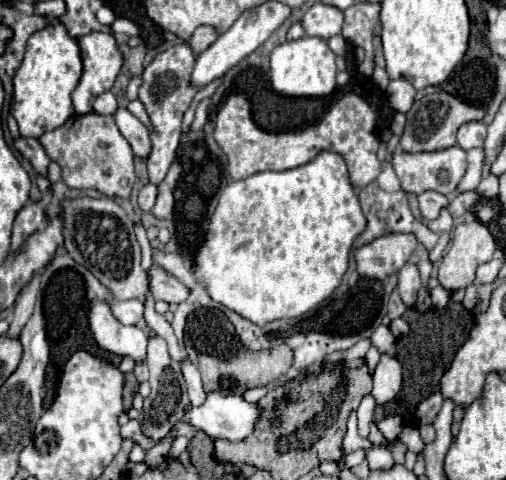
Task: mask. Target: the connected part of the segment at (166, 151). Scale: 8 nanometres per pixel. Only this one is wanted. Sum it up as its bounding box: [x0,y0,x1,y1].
[138,44,198,184]

